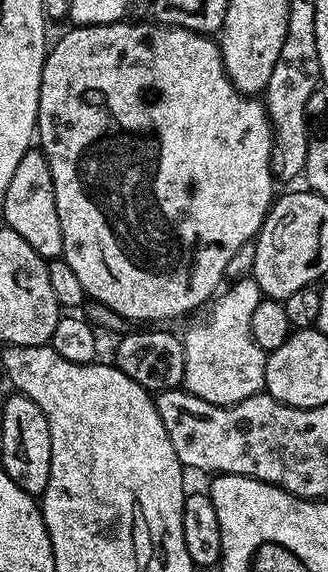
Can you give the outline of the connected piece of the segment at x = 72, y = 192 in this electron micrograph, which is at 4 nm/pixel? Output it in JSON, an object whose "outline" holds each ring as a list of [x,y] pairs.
{"outline":[[[155,21],[149,23],[103,23],[93,27],[73,26],[56,44],[51,44],[50,50],[44,57],[44,68],[42,69],[42,81],[40,82],[40,96],[38,97],[38,117],[36,118],[36,129],[38,132],[38,147],[43,151],[46,161],[50,165],[50,173],[54,181],[54,201],[58,209],[58,221],[62,225],[62,245],[64,254],[62,258],[74,269],[78,281],[82,281],[82,289],[89,300],[95,301],[101,307],[109,307],[114,313],[120,315],[121,320],[133,319],[136,325],[160,325],[163,319],[176,319],[179,315],[188,315],[195,307],[203,308],[217,294],[218,288],[225,282],[224,274],[232,263],[232,258],[251,244],[256,236],[260,234],[260,227],[264,223],[268,211],[272,208],[274,194],[272,195],[272,152],[274,150],[274,136],[272,134],[272,122],[268,119],[268,108],[264,106],[259,98],[244,95],[233,85],[224,68],[220,44],[215,38],[207,35],[199,35],[193,31],[187,31],[181,27],[166,27]]]}

